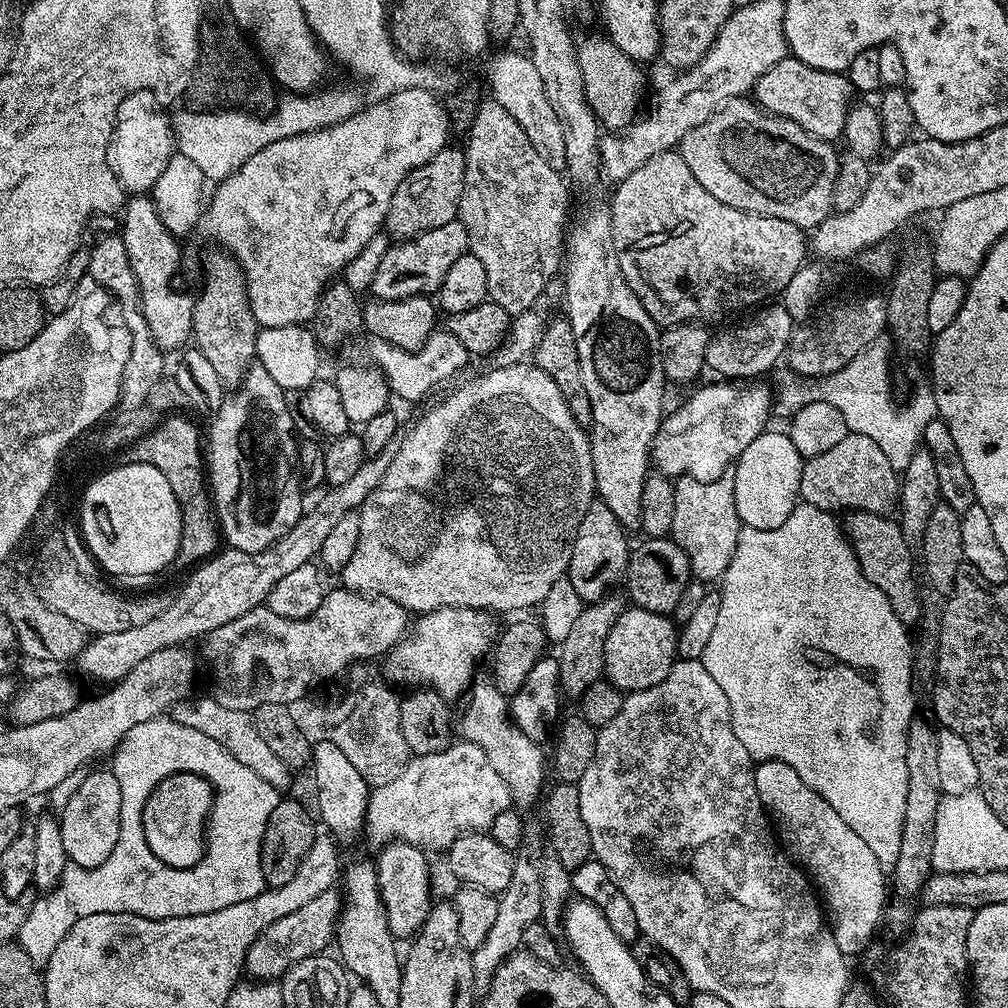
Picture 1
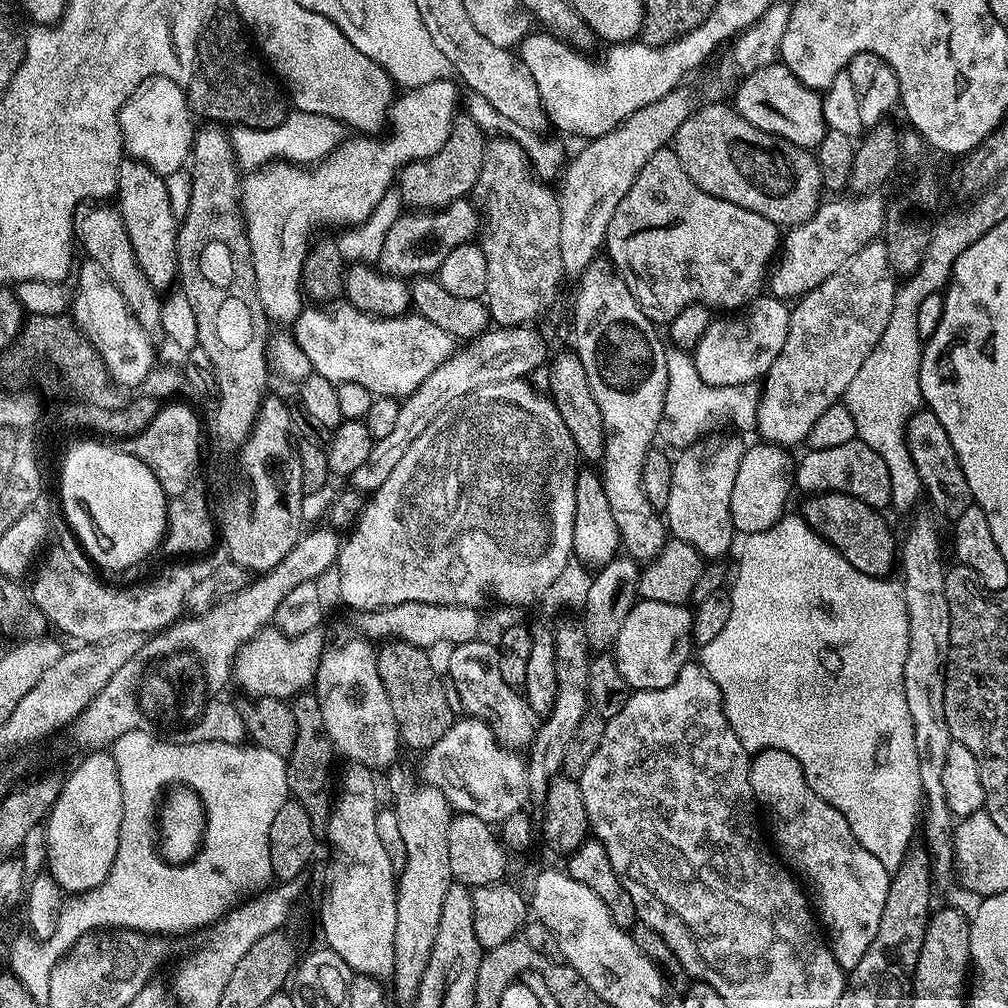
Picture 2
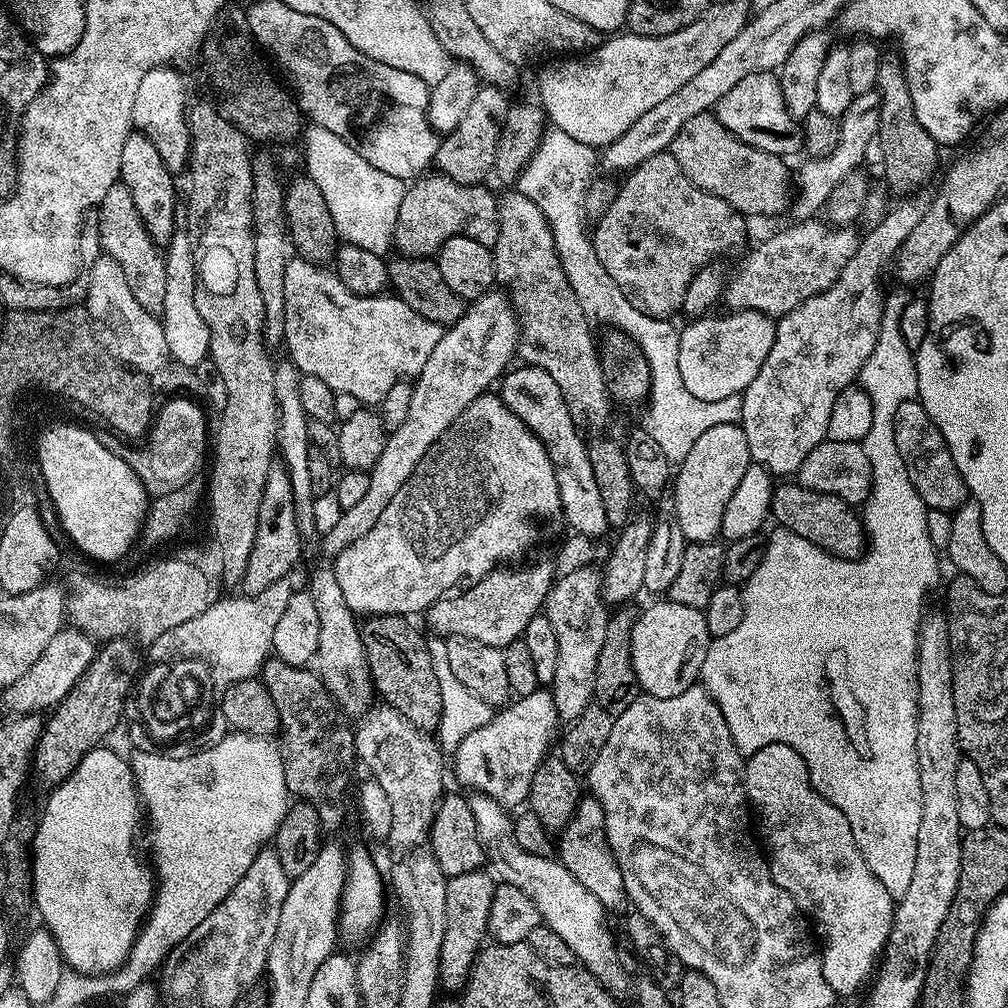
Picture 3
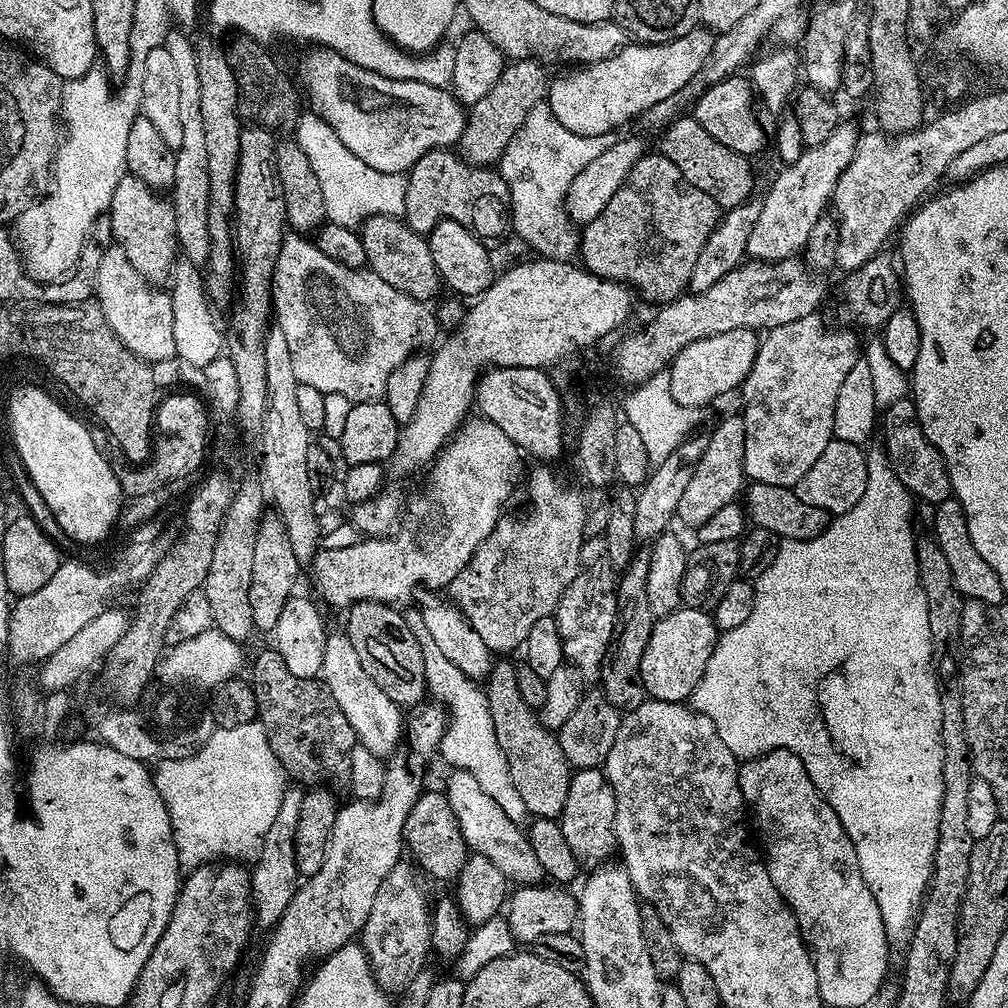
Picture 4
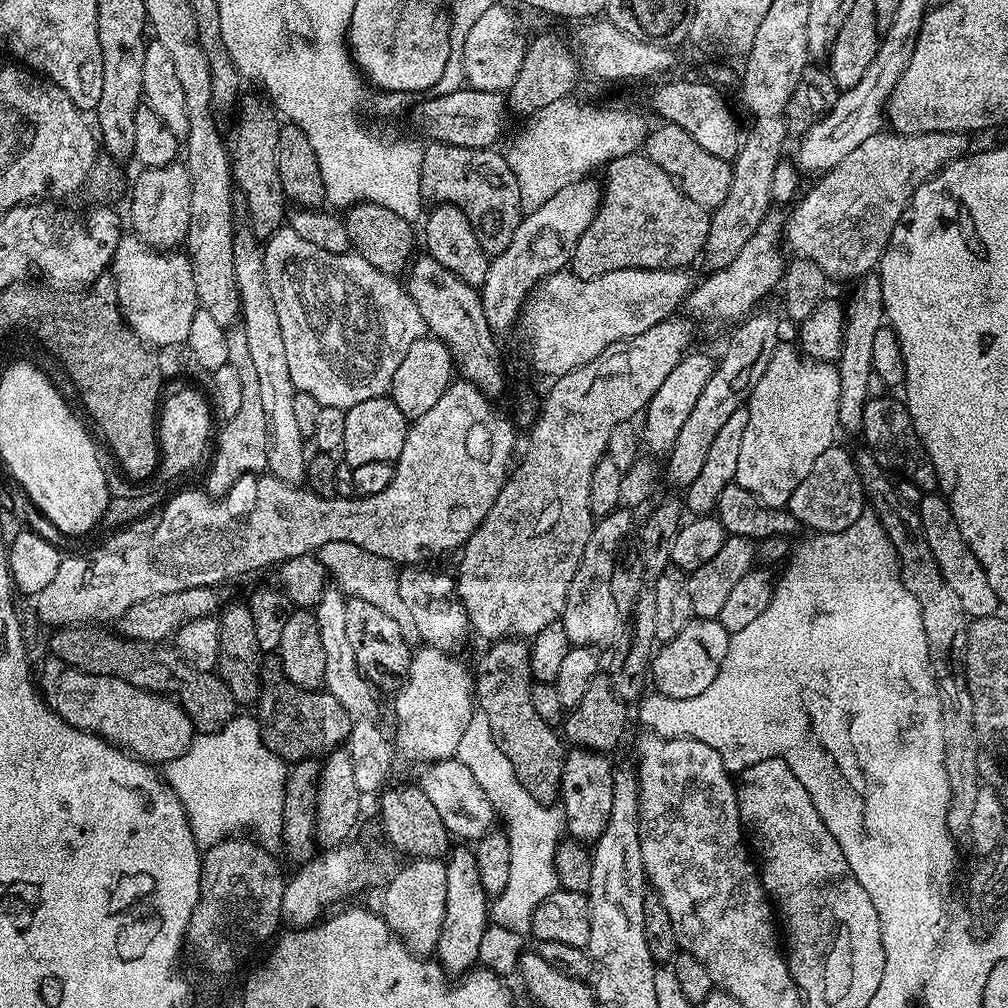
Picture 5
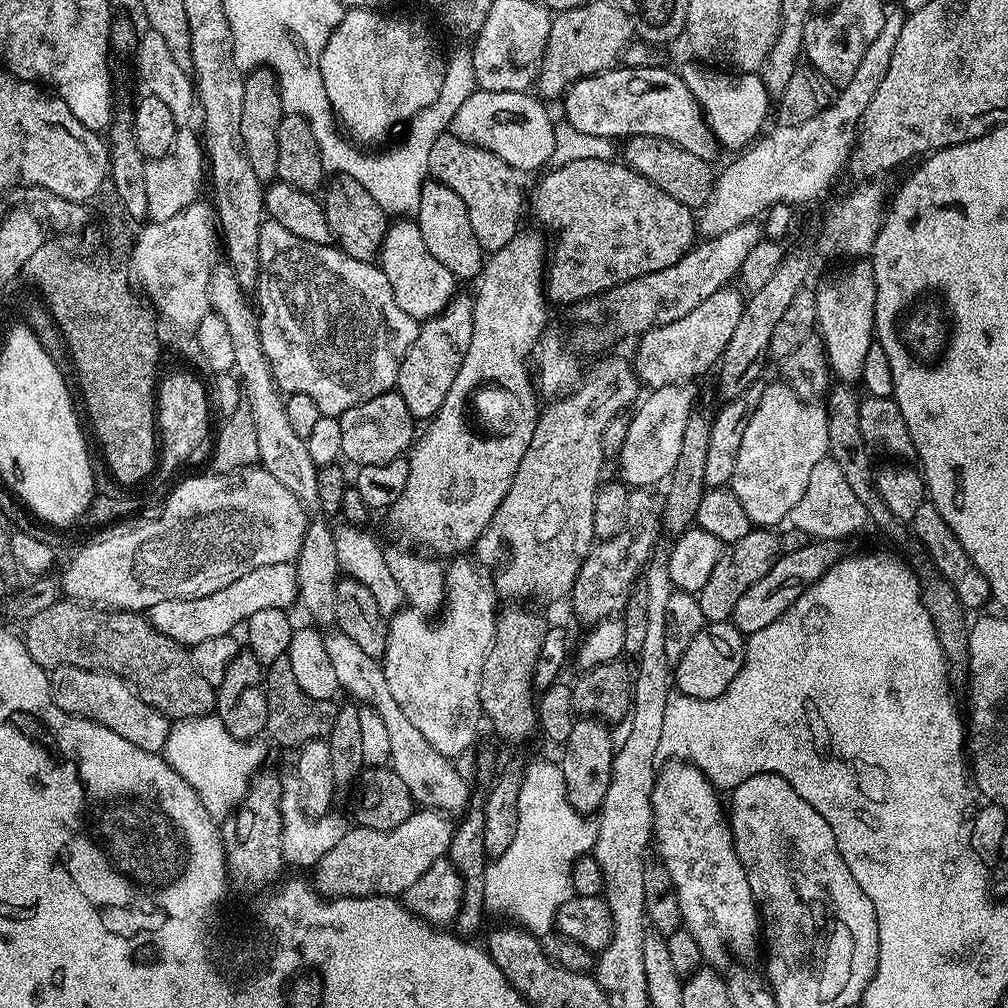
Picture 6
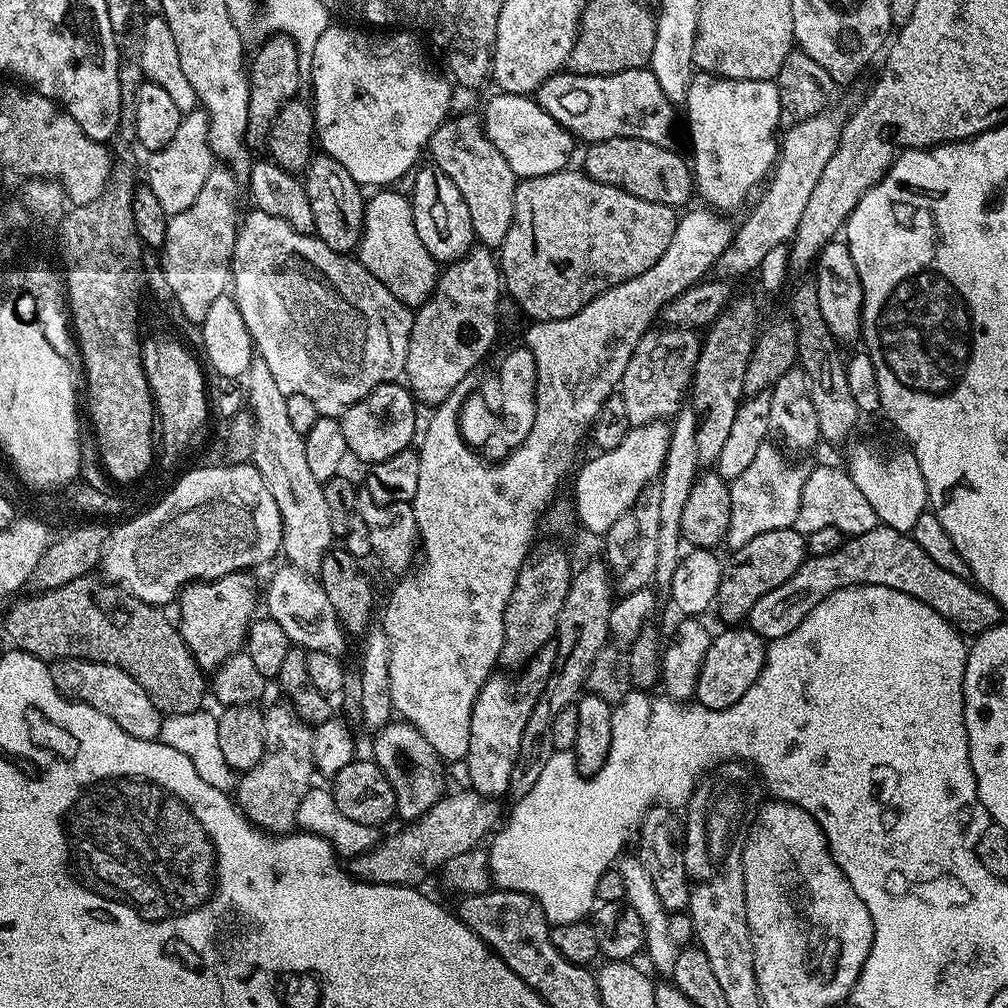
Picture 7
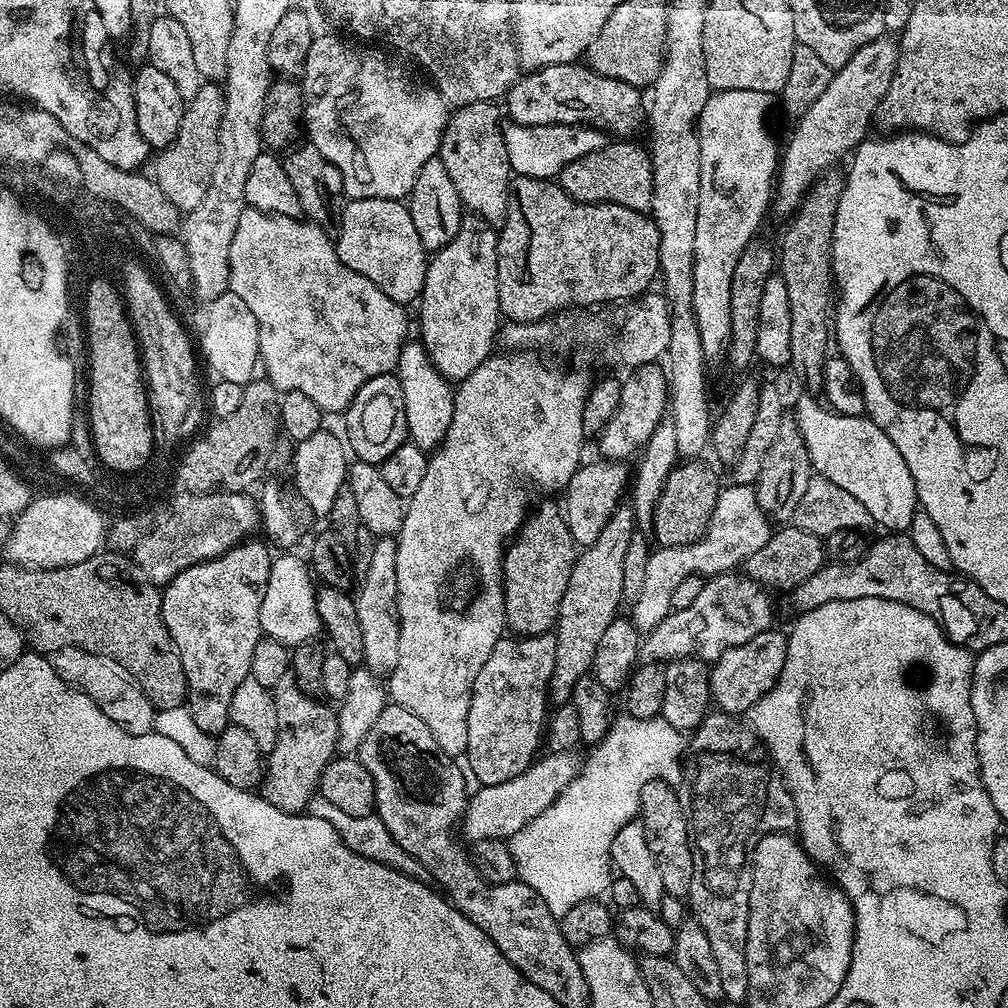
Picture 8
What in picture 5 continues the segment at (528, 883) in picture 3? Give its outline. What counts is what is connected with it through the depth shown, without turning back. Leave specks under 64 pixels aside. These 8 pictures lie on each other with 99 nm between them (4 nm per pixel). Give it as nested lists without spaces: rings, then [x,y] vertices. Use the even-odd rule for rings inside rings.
[[[433,760],[425,768],[428,769],[421,774],[418,787],[438,812],[438,818],[442,818],[449,837],[456,839],[457,836],[460,842],[475,842],[493,827],[492,803],[482,794],[482,786],[478,786],[474,774],[460,760]]]

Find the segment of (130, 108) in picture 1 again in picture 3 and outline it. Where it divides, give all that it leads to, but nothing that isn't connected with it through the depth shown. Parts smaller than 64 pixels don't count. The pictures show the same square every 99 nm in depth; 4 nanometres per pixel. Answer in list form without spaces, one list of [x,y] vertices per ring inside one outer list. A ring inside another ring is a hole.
[[[165,66],[150,70],[143,76],[138,91],[134,93],[132,126],[135,131],[150,138],[150,142],[154,142],[168,169],[173,174],[180,174],[185,171],[188,154],[192,149],[192,138],[184,104],[184,80],[176,72],[179,71],[175,67]]]

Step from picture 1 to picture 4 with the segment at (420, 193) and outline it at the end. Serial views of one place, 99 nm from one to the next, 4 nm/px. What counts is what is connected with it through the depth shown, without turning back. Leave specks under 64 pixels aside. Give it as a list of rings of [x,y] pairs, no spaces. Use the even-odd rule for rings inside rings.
[[[512,60],[505,63],[494,90],[478,98],[478,102],[467,109],[458,145],[459,155],[463,156],[464,161],[481,166],[492,166],[499,161],[530,110],[546,100],[550,76],[544,72],[547,72],[545,65],[539,60]]]

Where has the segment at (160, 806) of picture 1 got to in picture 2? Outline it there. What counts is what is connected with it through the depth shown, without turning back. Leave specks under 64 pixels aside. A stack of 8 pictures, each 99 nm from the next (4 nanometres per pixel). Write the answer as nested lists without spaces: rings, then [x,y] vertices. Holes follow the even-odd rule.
[[[168,782],[158,788],[158,794],[152,802],[152,848],[156,858],[166,864],[166,868],[188,868],[192,866],[202,852],[206,852],[208,840],[208,810],[204,796],[188,782]]]

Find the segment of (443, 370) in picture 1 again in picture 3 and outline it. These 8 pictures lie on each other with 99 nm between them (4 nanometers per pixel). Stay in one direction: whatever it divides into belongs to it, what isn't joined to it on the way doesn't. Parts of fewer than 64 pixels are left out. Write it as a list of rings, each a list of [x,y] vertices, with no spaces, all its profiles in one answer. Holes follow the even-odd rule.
[[[293,258],[286,266],[286,326],[283,343],[288,344],[291,363],[303,375],[322,378],[322,382],[326,382],[326,386],[330,386],[335,393],[354,394],[361,405],[379,405],[380,400],[386,398],[386,390],[390,390],[394,382],[415,378],[422,366],[426,366],[426,358],[430,358],[443,333],[441,325],[422,318],[422,314],[414,314],[414,310],[410,310],[410,306],[406,306],[406,302],[402,302],[395,294],[359,296],[346,290],[335,271],[311,264],[309,260]]]

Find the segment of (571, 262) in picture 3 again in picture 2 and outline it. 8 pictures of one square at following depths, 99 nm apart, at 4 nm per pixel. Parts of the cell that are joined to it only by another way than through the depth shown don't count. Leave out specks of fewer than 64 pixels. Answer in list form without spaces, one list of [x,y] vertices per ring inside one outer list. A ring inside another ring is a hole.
[[[675,346],[669,347],[666,351],[666,374],[668,375],[666,402],[662,410],[658,436],[661,441],[664,439],[669,444],[667,445],[669,449],[691,449],[703,432],[710,431],[723,420],[729,420],[734,427],[741,428],[736,429],[741,433],[748,431],[751,433],[755,429],[761,390],[759,383],[711,388],[706,382],[702,382],[695,359],[685,349]]]

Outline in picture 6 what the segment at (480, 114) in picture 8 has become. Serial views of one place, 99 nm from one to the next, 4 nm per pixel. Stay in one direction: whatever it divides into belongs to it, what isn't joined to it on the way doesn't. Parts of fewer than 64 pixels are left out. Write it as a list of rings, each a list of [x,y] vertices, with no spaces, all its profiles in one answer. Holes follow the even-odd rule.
[[[451,134],[442,135],[430,146],[428,175],[462,198],[466,214],[470,214],[470,226],[474,226],[474,238],[478,238],[485,253],[502,250],[521,231],[520,211],[526,208],[526,192],[520,189],[521,177],[490,149],[479,148]]]

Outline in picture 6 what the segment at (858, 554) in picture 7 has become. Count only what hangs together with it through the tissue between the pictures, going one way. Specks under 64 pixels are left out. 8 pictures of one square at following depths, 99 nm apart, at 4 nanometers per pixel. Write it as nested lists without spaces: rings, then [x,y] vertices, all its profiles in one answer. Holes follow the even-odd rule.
[[[816,540],[798,550],[777,556],[774,566],[770,566],[770,570],[766,570],[766,574],[762,574],[762,578],[758,578],[758,582],[754,582],[754,586],[750,586],[742,598],[738,598],[730,623],[738,631],[751,634],[764,630],[770,626],[770,622],[782,618],[794,601],[814,582],[818,582],[822,574],[826,574],[828,567],[841,555],[840,548],[842,544],[839,540]]]

